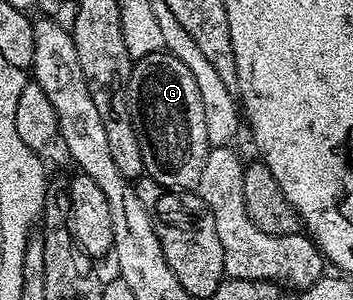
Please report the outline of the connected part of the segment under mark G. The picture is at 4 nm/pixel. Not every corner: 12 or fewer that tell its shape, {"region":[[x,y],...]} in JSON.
{"region":[[135,60],[127,111],[146,177],[194,191],[209,145],[189,68]]}

